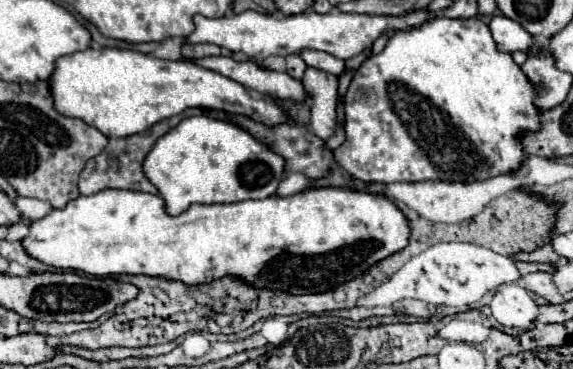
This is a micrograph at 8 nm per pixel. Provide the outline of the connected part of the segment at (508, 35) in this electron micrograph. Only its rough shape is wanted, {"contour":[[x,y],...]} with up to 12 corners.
{"contour":[[493,16],[489,30],[501,52],[527,52],[533,36],[515,20]]}

